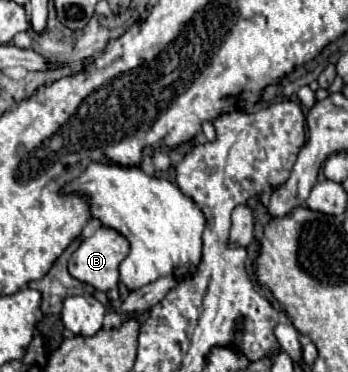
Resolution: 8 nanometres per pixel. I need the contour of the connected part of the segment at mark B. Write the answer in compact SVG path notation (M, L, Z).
M102 226L72 254L68 270L80 282L106 292L118 286L118 266L128 256L128 250L130 244L120 232Z

